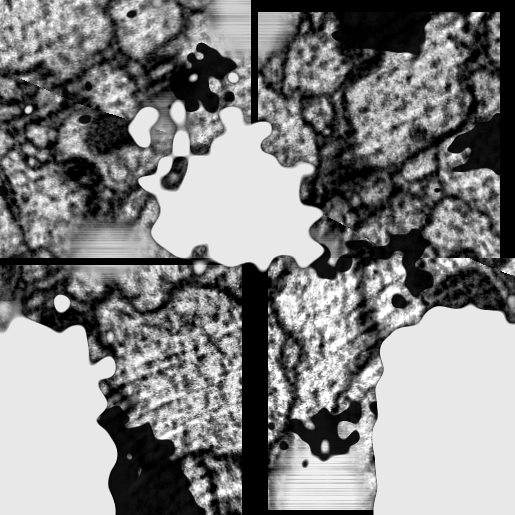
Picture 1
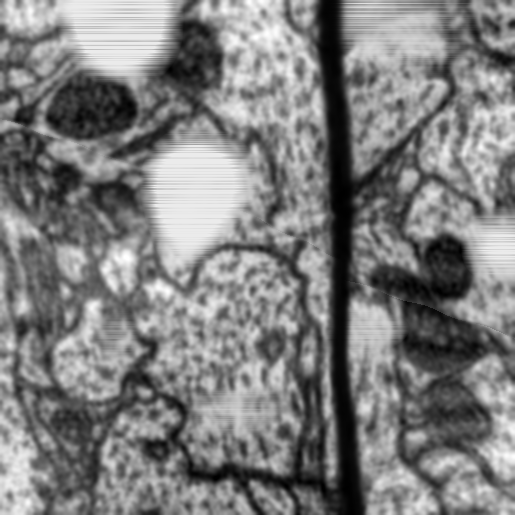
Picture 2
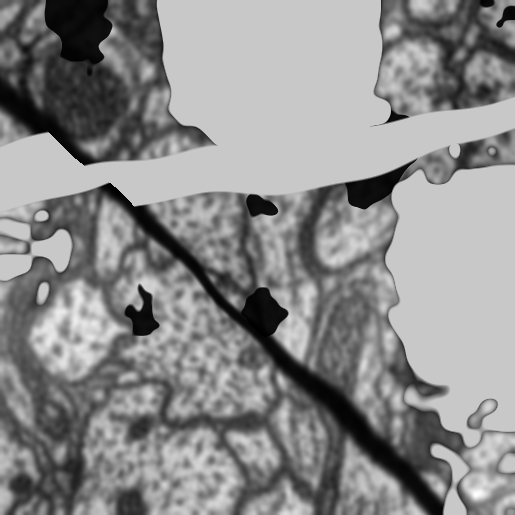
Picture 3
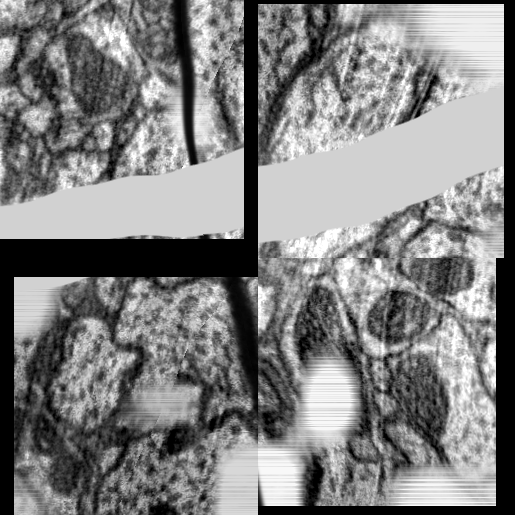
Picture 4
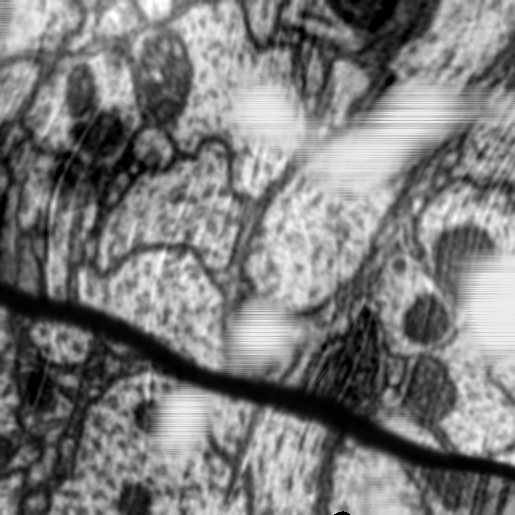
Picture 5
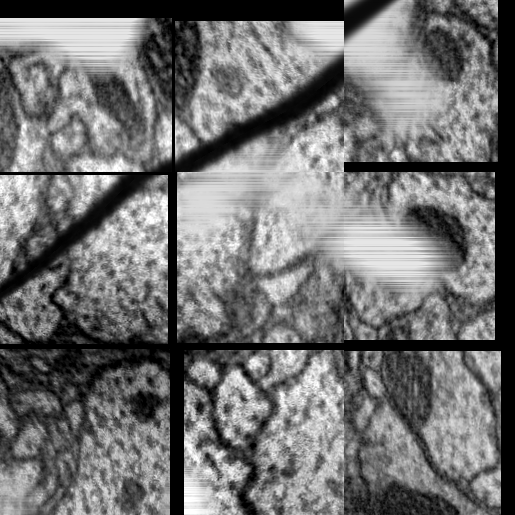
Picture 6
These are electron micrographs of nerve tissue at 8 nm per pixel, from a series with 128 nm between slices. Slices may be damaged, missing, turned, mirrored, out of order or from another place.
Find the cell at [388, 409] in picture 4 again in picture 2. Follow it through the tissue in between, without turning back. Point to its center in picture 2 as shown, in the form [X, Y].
[415, 439]

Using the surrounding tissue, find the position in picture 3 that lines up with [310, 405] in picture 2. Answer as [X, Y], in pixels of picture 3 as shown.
[292, 395]

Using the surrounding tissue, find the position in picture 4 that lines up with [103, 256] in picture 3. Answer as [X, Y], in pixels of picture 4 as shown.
[110, 301]

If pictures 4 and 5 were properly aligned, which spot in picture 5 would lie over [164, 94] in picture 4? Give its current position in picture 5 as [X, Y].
[164, 163]

